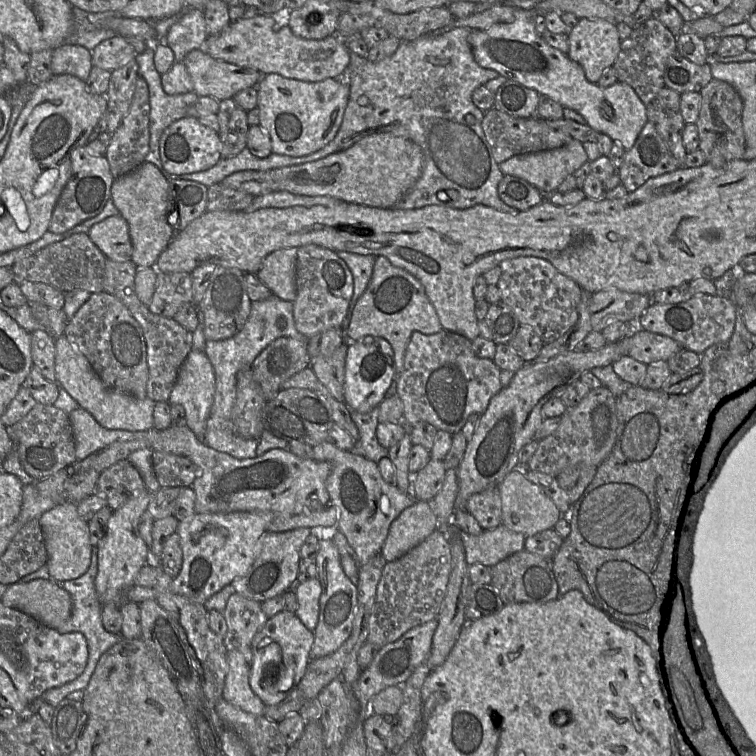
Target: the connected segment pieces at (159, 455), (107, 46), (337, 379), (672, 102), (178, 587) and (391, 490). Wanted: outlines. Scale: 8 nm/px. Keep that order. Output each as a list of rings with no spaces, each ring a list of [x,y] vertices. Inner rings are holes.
[[[153,451],[152,465],[161,487],[190,487],[198,475],[198,467],[182,455]]]
[[[115,36],[104,40],[92,50],[92,67],[112,73],[136,59],[137,55],[134,47],[123,37]]]
[[[344,343],[330,356],[312,357],[309,364],[319,381],[339,402],[344,402],[346,353],[347,345]]]
[[[663,87],[646,106],[648,121],[654,125],[676,160],[683,164],[687,154],[682,140],[686,122],[680,110],[680,97],[677,91]]]
[[[253,511],[194,513],[179,521],[176,532],[180,537],[183,564],[179,574],[172,579],[172,591],[204,605],[210,597],[249,570],[260,553],[261,536],[272,518],[270,512]]]
[[[329,442],[310,448],[314,452],[314,460],[328,462],[333,467],[326,480],[326,488],[338,507],[337,527],[354,550],[355,560],[361,567],[380,553],[391,523],[417,500],[397,485],[387,483],[382,478],[377,463],[366,457],[341,450]]]

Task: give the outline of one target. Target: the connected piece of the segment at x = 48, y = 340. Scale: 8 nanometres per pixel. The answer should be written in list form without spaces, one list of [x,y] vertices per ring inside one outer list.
[[[36,330],[30,334],[33,367],[37,367],[45,379],[56,382],[55,339],[46,330]]]

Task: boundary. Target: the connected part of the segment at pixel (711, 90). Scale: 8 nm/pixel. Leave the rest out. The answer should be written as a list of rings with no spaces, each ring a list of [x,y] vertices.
[[[713,78],[702,90],[699,116],[695,123],[699,136],[699,147],[706,163],[720,168],[727,162],[743,159],[745,135],[742,124],[743,100],[729,83]]]

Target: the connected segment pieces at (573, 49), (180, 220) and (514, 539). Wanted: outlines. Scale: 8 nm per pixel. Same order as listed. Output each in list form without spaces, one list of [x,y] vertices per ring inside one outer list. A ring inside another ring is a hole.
[[[581,18],[567,33],[569,50],[567,55],[584,69],[586,78],[597,83],[603,72],[612,67],[620,51],[621,39],[616,24],[605,19]]]
[[[160,170],[169,182],[167,221],[175,233],[184,230],[207,211],[208,187]]]
[[[453,522],[439,523],[438,529],[447,538],[458,535],[463,543],[465,558],[469,565],[482,564],[492,567],[510,555],[524,550],[526,536],[509,530],[503,524],[484,530],[479,535],[461,531]]]

